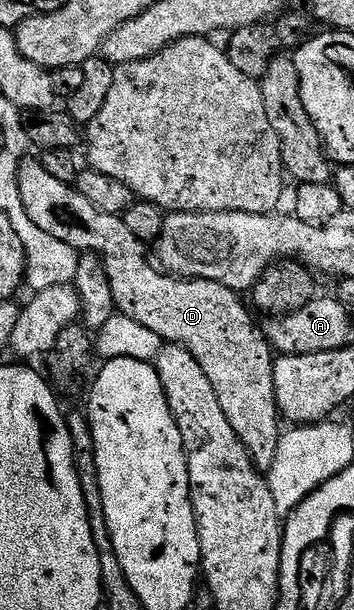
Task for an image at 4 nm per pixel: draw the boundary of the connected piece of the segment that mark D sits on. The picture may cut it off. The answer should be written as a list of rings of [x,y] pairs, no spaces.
[[[28,155],[21,161],[18,191],[22,191],[26,215],[30,215],[31,221],[46,231],[46,235],[62,239],[62,243],[77,251],[100,256],[104,261],[106,284],[114,291],[119,316],[150,327],[161,342],[186,347],[186,351],[198,359],[202,371],[206,371],[206,379],[210,379],[210,387],[214,387],[214,395],[218,395],[222,412],[230,427],[234,427],[234,435],[242,439],[257,469],[267,471],[270,463],[274,463],[274,451],[278,451],[282,432],[274,395],[274,350],[263,328],[252,322],[249,306],[240,302],[241,294],[222,287],[217,281],[181,279],[161,271],[150,256],[149,246],[126,227],[123,216],[100,211],[79,193],[75,184],[67,185],[62,179],[54,179],[54,175],[42,167],[39,156]]]

